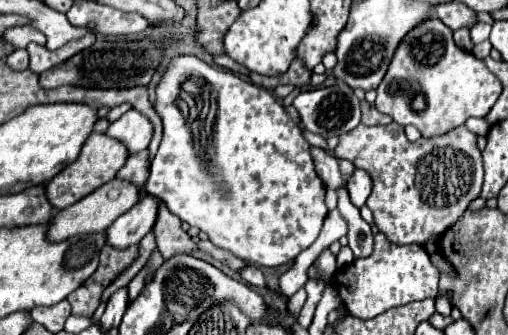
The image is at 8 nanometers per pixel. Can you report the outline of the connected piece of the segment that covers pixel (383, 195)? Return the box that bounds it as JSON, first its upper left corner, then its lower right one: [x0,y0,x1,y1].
[336,123,484,245]

